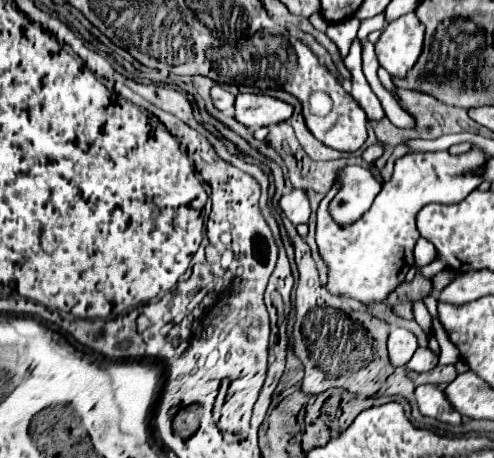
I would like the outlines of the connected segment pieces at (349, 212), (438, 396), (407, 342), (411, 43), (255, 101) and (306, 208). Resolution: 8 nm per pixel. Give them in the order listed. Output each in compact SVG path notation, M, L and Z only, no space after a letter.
M346 166L336 170L336 184L340 188L328 204L328 212L338 226L350 226L360 220L382 188L364 166Z
M422 384L416 388L416 400L422 416L444 420L448 424L462 424L462 416L450 406L444 392L438 390L434 384Z
M404 328L390 330L388 336L388 358L394 366L404 366L416 352L416 336Z
M404 14L390 22L376 42L376 56L394 78L406 78L424 48L424 24L416 14Z
M238 94L234 102L234 118L250 130L264 128L288 120L292 116L292 106L260 94Z
M292 190L292 192L284 194L280 198L278 206L282 208L282 212L286 214L286 218L294 226L308 222L308 218L310 218L310 204L308 204L306 192L302 192L302 190Z

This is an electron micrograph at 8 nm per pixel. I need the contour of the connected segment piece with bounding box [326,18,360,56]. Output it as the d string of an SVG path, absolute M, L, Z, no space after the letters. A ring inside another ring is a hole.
M348 18L348 20L342 20L342 22L336 22L336 24L330 24L328 30L326 30L326 36L338 46L338 52L340 56L346 56L348 54L348 48L358 32L358 18Z

